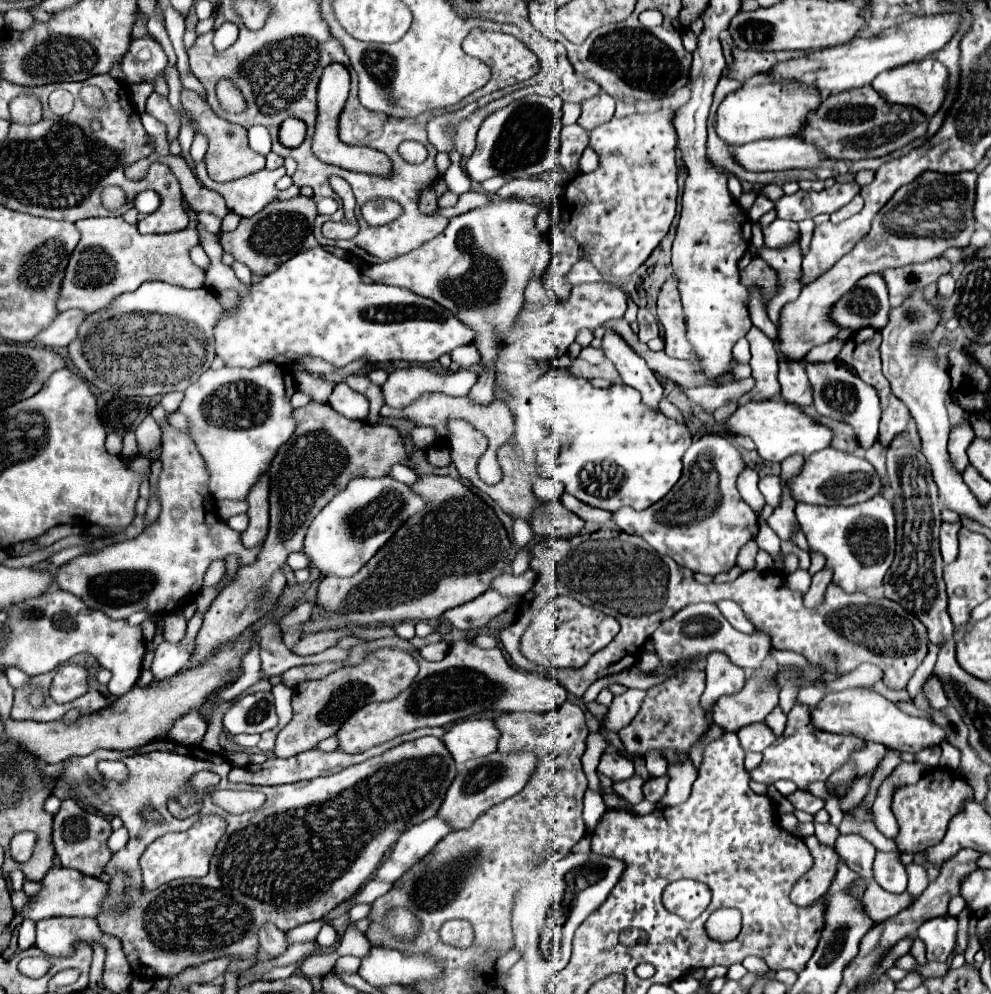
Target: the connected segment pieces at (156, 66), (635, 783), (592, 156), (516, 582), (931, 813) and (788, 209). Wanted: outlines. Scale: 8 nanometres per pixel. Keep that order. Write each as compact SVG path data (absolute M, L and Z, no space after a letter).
M144 36L144 38L134 38L130 42L130 48L122 56L120 66L128 84L134 84L134 82L144 82L144 80L152 82L156 74L164 72L166 62L168 58L162 46L154 38Z
M632 776L630 780L624 780L624 782L614 784L614 790L620 792L620 796L622 796L626 802L630 802L630 804L640 804L640 802L644 800L642 786L644 786L644 778Z
M588 146L580 158L580 168L584 168L584 172L592 172L598 168L598 156L596 150L592 146Z
M528 570L522 576L512 576L512 574L504 574L500 578L496 578L492 582L492 588L506 594L506 596L524 596L536 582L536 572Z
M932 768L932 772L926 772L926 776L922 776L918 784L898 788L892 798L892 812L900 826L898 836L894 838L898 850L920 852L930 848L932 844L938 844L946 834L950 818L958 814L964 808L964 802L972 796L974 792L968 782L946 768Z
M846 182L846 184L834 184L830 188L824 188L822 192L804 192L798 190L792 196L782 196L776 202L778 218L800 222L804 218L814 218L822 212L832 214L834 210L846 206L856 194L860 192L858 182Z

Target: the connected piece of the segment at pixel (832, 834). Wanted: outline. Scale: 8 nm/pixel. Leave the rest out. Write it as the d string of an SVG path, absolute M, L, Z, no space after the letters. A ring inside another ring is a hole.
M814 823L815 835L820 842L826 846L834 847L837 837L839 836L838 828L830 823Z

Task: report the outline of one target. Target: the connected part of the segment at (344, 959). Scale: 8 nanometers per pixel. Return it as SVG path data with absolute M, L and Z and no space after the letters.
M341 956L334 966L336 974L356 974L360 967L361 959L357 957Z

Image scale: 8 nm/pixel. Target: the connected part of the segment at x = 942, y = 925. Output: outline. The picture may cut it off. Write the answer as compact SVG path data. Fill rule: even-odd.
M940 916L924 922L918 928L918 938L926 944L926 958L946 962L956 946L958 920L954 916Z

